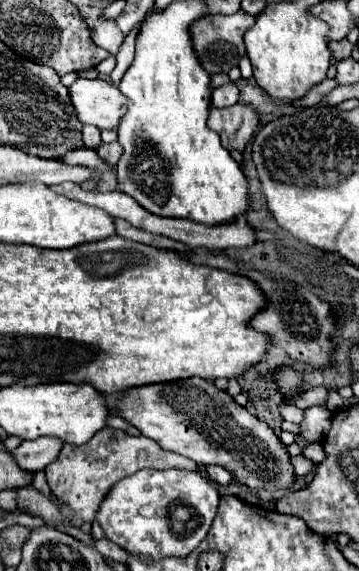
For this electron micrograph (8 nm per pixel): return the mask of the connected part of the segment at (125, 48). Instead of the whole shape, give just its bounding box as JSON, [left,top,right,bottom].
[111,24,141,86]

